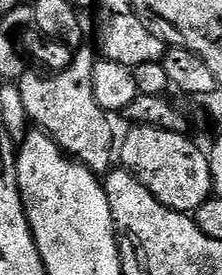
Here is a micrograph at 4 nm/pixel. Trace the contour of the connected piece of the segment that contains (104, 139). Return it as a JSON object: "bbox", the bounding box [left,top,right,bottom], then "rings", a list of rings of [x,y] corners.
{"bbox":[18,45,116,177],"rings":[[[83,45],[74,52],[74,60],[62,72],[51,74],[43,83],[26,83],[22,81],[18,83],[20,89],[20,97],[24,97],[24,109],[26,110],[27,120],[37,130],[46,132],[47,135],[53,137],[56,145],[60,145],[60,149],[66,152],[72,159],[77,159],[94,172],[95,175],[102,177],[111,170],[112,164],[116,159],[116,135],[114,139],[114,127],[110,124],[111,116],[100,109],[100,105],[96,105],[96,97],[92,93],[92,75],[94,73],[94,65],[96,62],[96,51],[93,46]]]}

